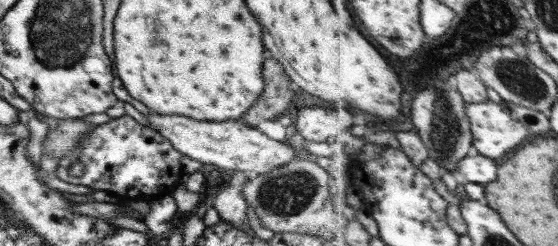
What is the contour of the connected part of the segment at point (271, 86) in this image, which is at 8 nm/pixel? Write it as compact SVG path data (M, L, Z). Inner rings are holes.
M273 59L263 61L263 93L265 97L259 97L251 109L241 117L241 123L247 123L249 127L261 123L261 121L274 120L285 113L285 107L289 99L293 101L293 91L289 89L289 79L285 72Z

